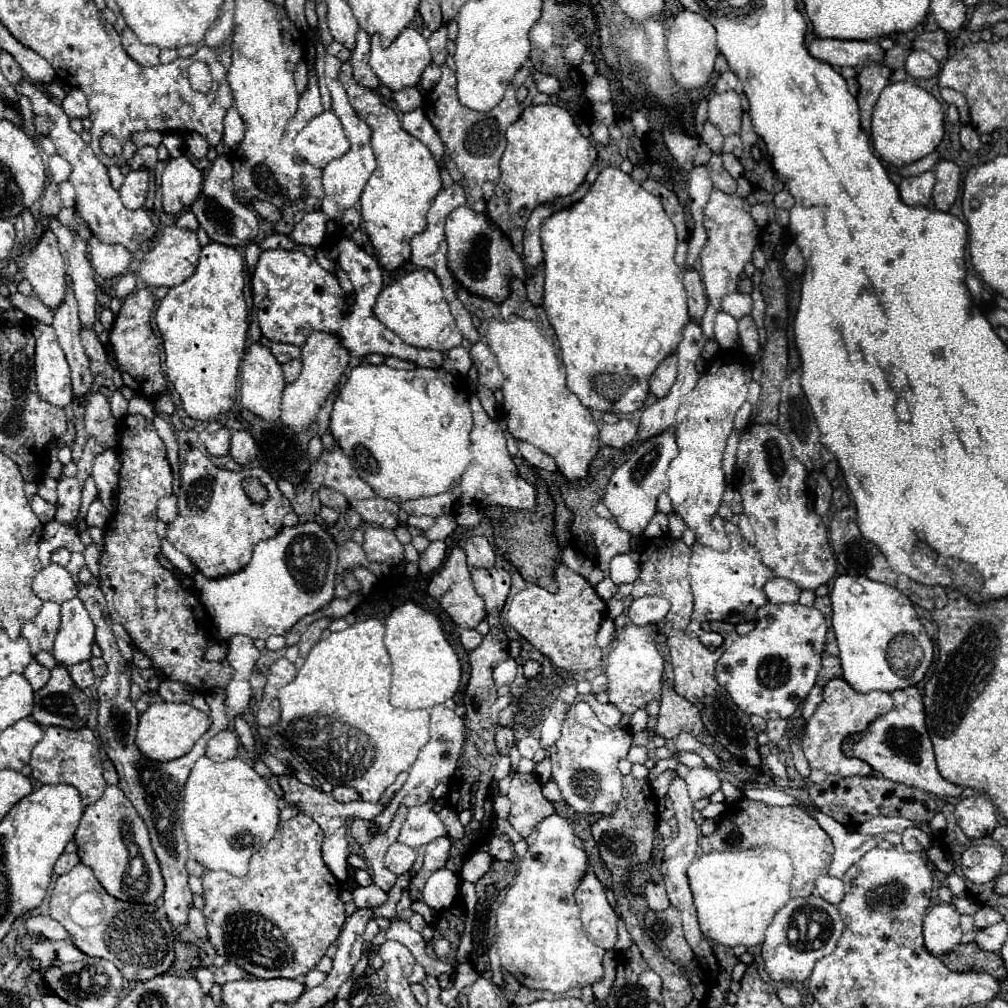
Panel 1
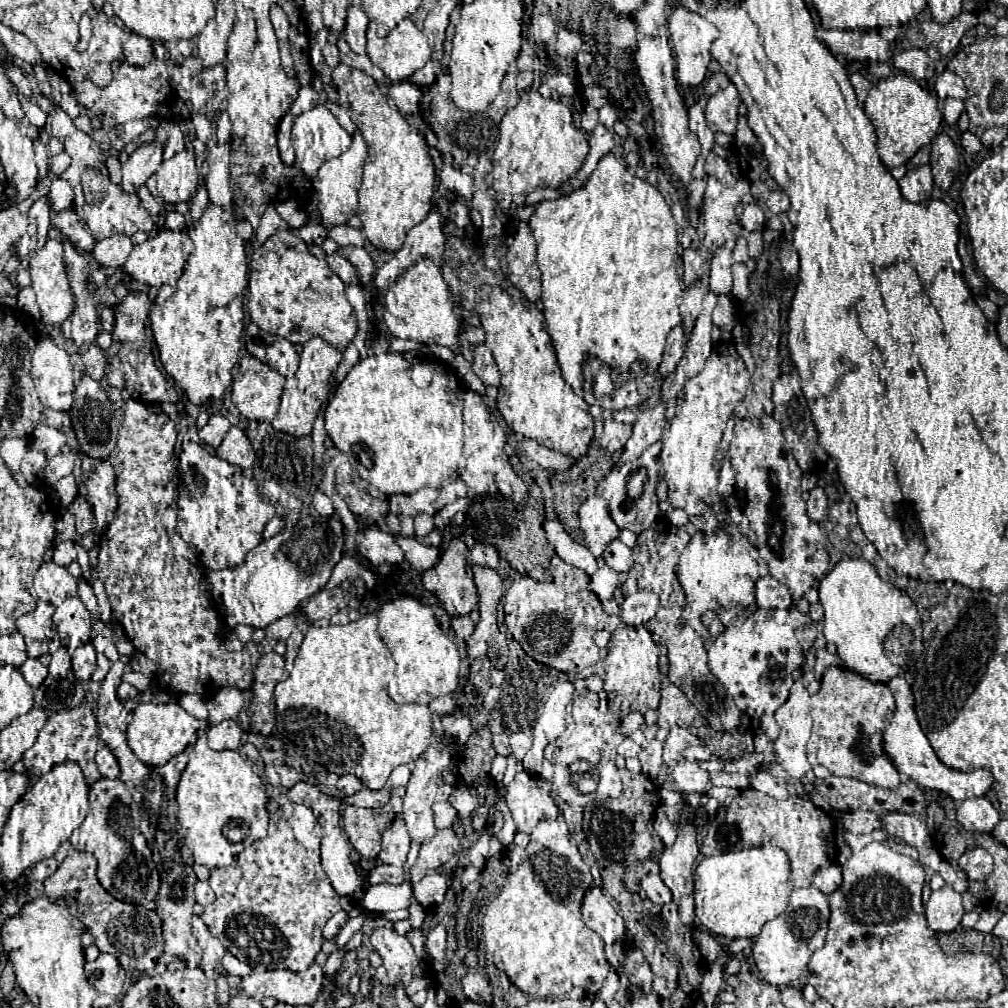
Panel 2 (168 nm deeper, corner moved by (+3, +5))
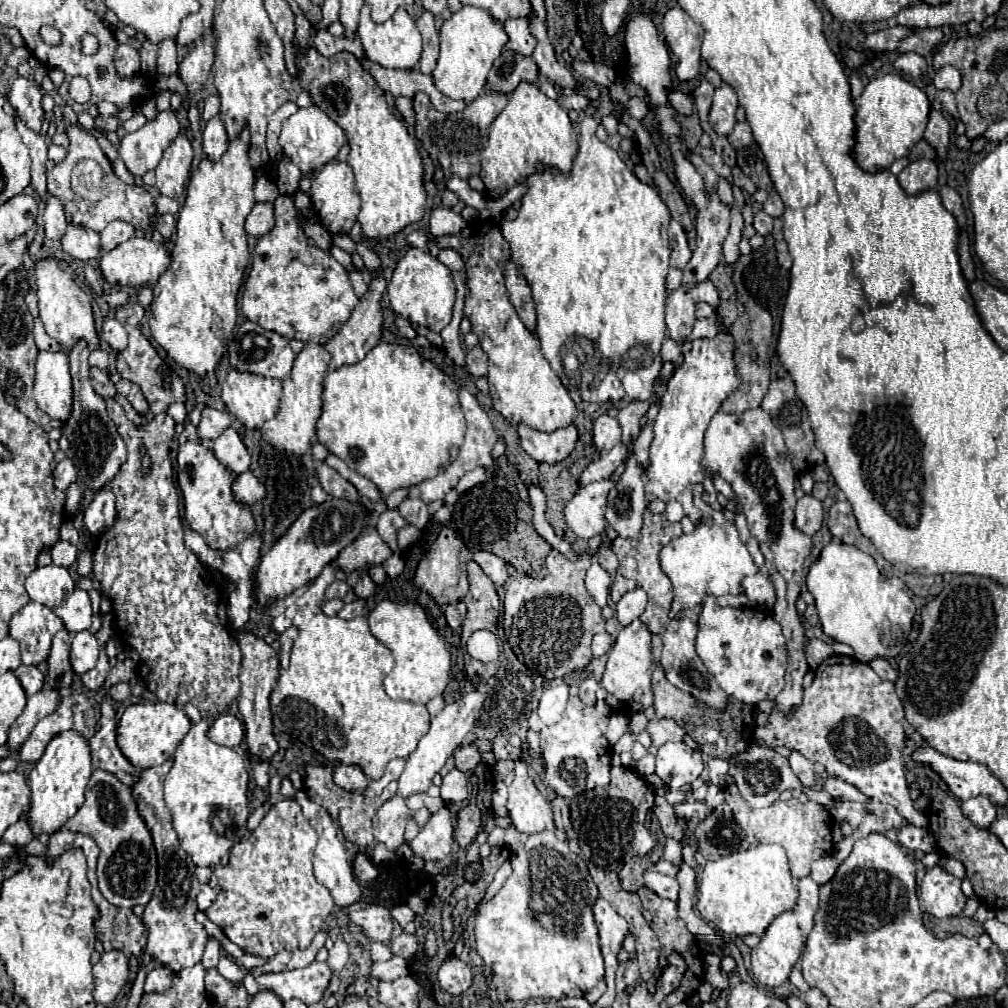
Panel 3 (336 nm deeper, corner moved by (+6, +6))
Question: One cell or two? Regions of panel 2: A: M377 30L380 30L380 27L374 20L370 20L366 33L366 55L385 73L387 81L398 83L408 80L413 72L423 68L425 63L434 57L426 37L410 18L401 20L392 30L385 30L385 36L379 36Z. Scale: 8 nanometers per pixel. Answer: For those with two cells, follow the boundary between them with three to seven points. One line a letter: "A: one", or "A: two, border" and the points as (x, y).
A: one

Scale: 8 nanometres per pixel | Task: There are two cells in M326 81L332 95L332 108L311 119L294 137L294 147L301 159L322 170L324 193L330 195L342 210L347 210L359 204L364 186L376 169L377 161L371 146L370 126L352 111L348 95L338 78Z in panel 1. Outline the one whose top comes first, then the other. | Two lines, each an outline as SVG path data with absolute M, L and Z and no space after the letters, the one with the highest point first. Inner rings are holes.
M338 78L326 79L330 95L332 95L331 110L340 119L343 125L344 134L350 142L350 147L346 154L338 159L330 161L326 167L321 170L322 183L324 183L324 193L330 195L342 210L355 207L359 204L364 186L370 179L372 172L376 169L377 161L374 150L371 146L371 130L362 118L352 111L352 105L348 101L348 95Z
M325 110L294 137L294 147L301 159L321 170L333 159L346 154L350 142L340 119L332 110Z

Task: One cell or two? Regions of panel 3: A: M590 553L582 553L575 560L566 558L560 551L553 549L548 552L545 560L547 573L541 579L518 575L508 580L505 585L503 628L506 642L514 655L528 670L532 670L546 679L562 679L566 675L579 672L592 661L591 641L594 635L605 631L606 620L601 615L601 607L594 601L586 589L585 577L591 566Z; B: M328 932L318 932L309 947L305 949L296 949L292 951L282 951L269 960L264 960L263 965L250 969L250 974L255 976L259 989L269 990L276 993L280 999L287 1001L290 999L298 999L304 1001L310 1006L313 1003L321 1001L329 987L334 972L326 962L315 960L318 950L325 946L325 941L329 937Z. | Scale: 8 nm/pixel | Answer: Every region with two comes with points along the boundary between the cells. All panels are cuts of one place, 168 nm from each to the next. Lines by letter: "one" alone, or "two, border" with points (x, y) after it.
A: one
B: two, border (314, 959), (310, 964), (302, 967), (277, 972), (265, 972), (255, 976)

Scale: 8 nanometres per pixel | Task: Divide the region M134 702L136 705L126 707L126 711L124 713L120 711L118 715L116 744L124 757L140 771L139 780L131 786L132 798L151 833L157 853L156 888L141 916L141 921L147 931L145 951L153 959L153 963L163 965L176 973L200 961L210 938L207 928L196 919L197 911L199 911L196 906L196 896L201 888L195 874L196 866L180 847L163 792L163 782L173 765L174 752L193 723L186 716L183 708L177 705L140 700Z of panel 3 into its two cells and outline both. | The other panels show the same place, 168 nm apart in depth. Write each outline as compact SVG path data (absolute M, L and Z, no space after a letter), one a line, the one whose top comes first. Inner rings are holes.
M136 700L136 705L120 711L116 726L116 744L124 757L141 771L157 765L163 765L167 759L172 759L174 752L190 729L190 719L183 708L165 702L145 702Z
M167 759L163 765L141 770L139 780L131 786L131 789L138 812L151 833L158 861L156 888L141 916L141 921L147 931L145 951L153 959L153 963L163 965L176 973L200 961L210 936L204 924L200 924L196 919L197 911L199 911L196 906L196 896L201 888L195 874L196 866L190 856L180 847L170 811L164 801L163 782L172 765L173 760Z

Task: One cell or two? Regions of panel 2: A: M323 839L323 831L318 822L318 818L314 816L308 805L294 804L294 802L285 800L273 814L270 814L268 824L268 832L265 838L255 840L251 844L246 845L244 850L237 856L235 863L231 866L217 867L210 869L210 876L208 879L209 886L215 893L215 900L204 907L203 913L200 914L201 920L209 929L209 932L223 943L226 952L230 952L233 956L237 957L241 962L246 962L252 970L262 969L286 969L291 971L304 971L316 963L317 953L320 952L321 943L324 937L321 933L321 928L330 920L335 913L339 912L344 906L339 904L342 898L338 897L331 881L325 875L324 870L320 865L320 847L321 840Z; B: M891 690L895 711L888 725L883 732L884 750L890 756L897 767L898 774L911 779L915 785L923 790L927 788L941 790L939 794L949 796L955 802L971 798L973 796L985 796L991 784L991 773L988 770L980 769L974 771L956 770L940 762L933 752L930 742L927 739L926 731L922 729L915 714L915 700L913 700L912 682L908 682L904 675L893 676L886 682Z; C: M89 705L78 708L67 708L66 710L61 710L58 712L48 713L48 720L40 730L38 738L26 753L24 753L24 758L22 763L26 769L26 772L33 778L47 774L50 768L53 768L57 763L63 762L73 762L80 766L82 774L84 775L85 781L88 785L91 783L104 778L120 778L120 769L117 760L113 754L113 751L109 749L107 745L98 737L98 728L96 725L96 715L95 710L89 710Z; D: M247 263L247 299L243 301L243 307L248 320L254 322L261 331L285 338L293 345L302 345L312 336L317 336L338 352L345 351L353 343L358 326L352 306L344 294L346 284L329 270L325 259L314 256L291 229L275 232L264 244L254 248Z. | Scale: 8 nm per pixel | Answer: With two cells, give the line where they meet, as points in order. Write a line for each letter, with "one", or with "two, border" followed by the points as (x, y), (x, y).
A: one
B: one
C: two, border (103, 744), (94, 756), (96, 768), (102, 776)
D: one

